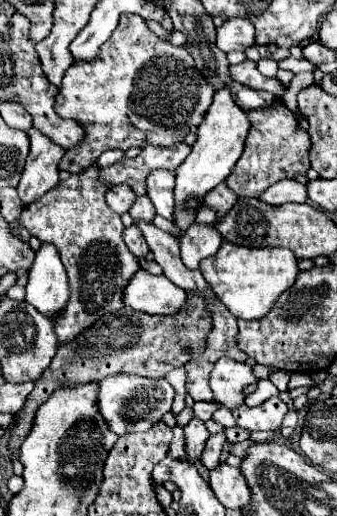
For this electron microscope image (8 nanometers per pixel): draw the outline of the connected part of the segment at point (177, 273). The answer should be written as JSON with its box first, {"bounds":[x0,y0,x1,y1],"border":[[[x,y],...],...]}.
{"bounds":[135,221,215,301],"border":[[[135,221],[135,225],[141,227],[143,237],[153,251],[155,261],[163,267],[163,273],[167,279],[171,279],[177,287],[181,287],[185,291],[201,291],[201,295],[205,295],[205,301],[215,299],[215,295],[209,289],[209,285],[205,283],[201,271],[199,269],[191,271],[183,265],[183,261],[179,257],[179,241],[175,237],[157,229],[153,223],[147,223],[147,221]]]}

